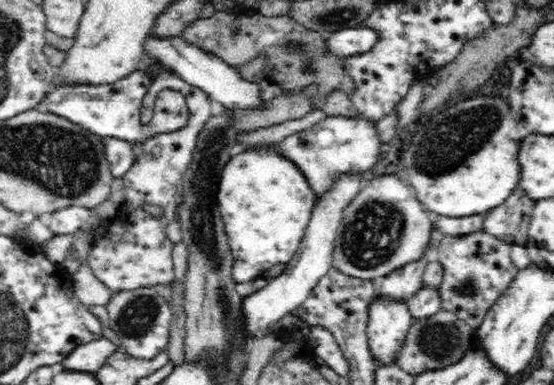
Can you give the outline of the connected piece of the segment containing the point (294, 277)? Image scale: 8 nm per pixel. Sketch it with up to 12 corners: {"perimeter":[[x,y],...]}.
{"perimeter":[[362,174],[314,205],[297,254],[244,297],[249,340],[273,332],[329,272],[341,212]]}

